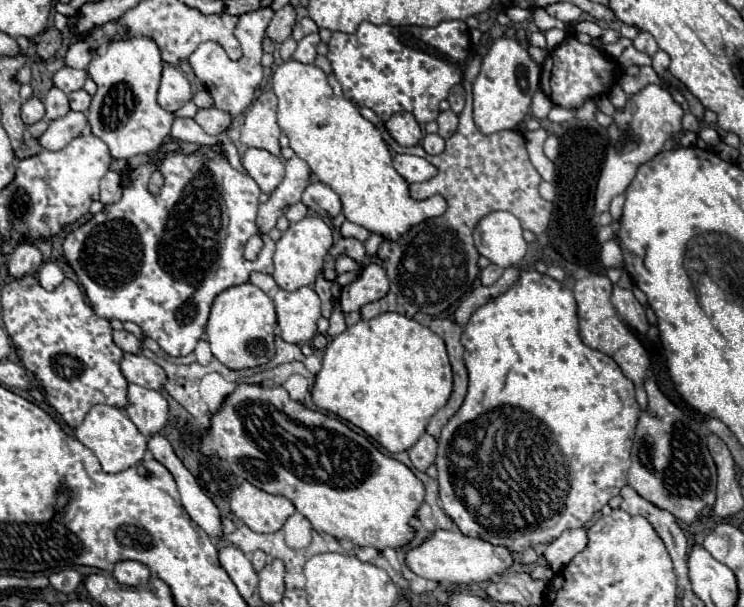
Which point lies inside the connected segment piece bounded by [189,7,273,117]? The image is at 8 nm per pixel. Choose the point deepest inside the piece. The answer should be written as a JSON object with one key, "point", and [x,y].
{"point":[232,84]}

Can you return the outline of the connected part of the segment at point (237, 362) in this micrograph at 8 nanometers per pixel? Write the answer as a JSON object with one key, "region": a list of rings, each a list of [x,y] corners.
{"region":[[[245,283],[229,287],[215,297],[205,333],[213,355],[225,367],[237,371],[265,365],[275,357],[275,325],[277,315],[271,297],[265,295],[259,287]]]}

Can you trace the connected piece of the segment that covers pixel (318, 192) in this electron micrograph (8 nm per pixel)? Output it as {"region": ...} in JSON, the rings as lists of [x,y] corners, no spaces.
{"region":[[[315,181],[311,183],[305,191],[303,191],[303,203],[313,209],[317,215],[325,217],[325,219],[333,219],[341,213],[341,199],[339,195],[329,189],[327,185]]]}

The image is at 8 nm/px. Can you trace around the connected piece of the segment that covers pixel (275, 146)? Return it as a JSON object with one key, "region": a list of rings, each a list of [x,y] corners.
{"region":[[[263,91],[259,99],[247,109],[245,125],[241,127],[241,143],[247,147],[267,149],[273,155],[281,155],[279,135],[281,127],[277,123],[277,97],[273,91]]]}

